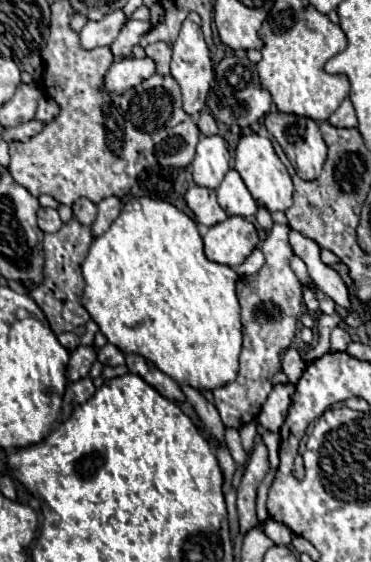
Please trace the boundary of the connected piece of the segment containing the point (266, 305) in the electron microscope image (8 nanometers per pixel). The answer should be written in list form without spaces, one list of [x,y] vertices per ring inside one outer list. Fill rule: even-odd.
[[[275,224],[271,236],[261,244],[265,254],[265,264],[257,274],[241,276],[237,280],[237,298],[241,304],[241,322],[243,322],[243,352],[241,368],[237,378],[213,390],[215,408],[221,414],[221,420],[227,428],[241,428],[257,418],[269,390],[273,388],[273,376],[281,370],[281,356],[291,346],[297,330],[297,318],[303,308],[303,286],[289,266],[293,248],[287,240],[289,228]]]

